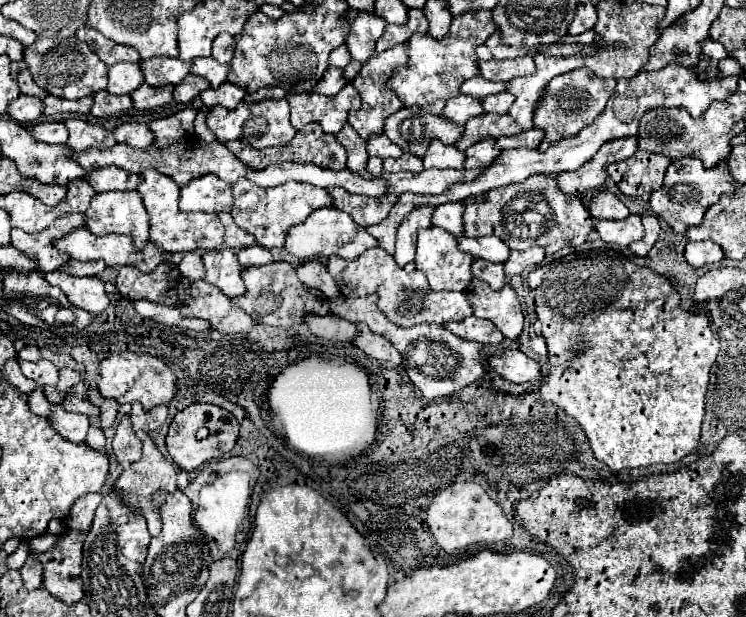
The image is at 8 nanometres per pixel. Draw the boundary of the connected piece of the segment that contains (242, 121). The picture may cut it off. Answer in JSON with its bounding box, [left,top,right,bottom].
[206,99,296,149]

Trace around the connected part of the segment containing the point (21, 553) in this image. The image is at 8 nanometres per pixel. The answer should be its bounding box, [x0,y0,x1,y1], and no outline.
[6,543,30,569]

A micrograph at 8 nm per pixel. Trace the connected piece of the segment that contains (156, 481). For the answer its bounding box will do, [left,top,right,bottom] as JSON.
[114,435,176,535]

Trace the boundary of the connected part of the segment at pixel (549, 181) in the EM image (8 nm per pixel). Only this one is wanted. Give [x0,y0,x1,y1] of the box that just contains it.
[464,175,596,255]

